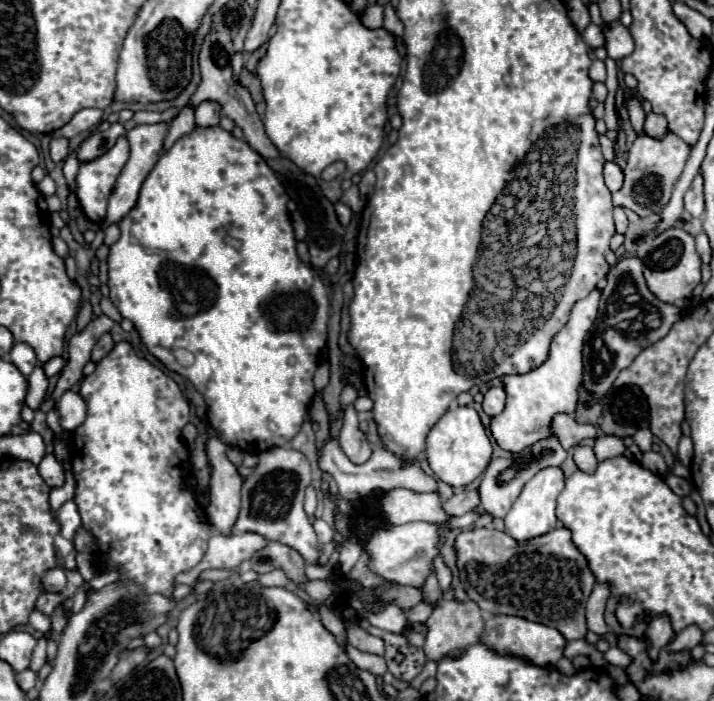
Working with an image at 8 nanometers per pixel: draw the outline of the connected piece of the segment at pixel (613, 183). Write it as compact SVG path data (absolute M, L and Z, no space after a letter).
M614 163L604 165L604 181L612 193L622 187L622 179L624 179L624 175L622 175L622 169L618 165L614 165Z

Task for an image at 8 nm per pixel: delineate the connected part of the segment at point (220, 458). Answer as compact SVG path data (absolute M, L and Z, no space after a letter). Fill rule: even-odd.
M214 437L206 439L204 451L208 457L208 463L212 467L210 481L208 481L208 493L210 493L210 505L206 509L210 525L222 533L232 533L232 525L240 511L240 481L244 477L238 473L238 467L226 457L226 445Z

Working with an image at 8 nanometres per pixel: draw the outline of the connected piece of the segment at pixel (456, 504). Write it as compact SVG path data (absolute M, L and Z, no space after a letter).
M466 491L452 495L448 501L442 503L442 509L446 511L448 517L460 517L470 509L474 509L476 505L478 505L478 491Z

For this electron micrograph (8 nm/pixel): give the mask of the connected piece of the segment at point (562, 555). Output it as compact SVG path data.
M474 527L456 537L454 549L460 585L480 605L484 615L518 615L544 623L558 629L568 641L586 637L586 601L596 585L596 577L592 577L586 557L572 545L570 529L558 527L520 543L504 531Z

